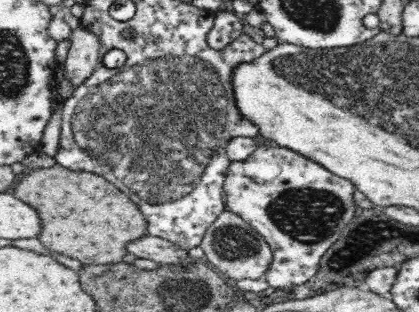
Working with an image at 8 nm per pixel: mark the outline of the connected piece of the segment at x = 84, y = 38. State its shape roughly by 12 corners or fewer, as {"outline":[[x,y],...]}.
{"outline":[[70,33],[69,54],[61,67],[75,90],[100,60],[94,33]]}

